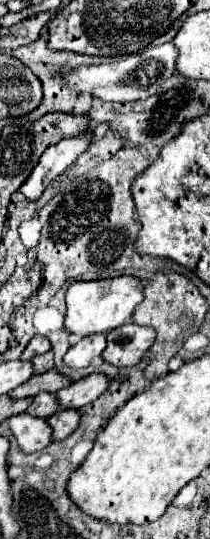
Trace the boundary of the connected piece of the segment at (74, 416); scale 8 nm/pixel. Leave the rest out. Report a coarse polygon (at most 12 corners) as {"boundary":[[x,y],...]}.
{"boundary":[[58,410],[48,418],[52,440],[76,430],[78,410]]}

